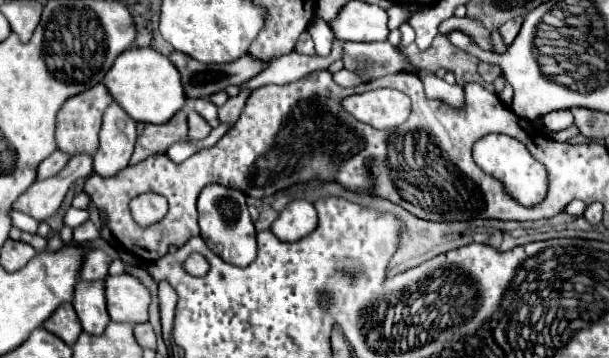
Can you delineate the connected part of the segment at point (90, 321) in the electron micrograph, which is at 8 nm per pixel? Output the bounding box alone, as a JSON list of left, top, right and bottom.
[73,281,109,335]

